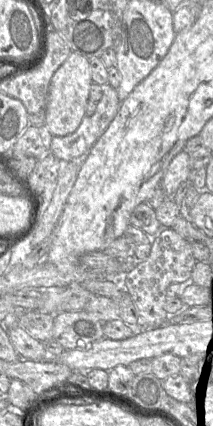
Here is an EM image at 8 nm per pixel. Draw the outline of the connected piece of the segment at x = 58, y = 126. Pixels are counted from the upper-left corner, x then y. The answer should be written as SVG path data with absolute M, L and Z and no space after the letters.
M71 51L53 74L48 88L45 126L52 136L65 136L76 131L85 116L92 83L89 59L81 53Z

